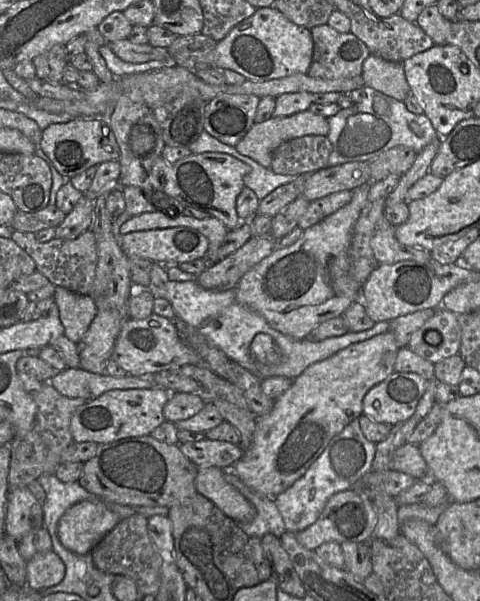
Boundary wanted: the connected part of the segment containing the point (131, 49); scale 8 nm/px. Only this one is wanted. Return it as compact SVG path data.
M128 38L106 45L123 61L140 64L149 61L171 61L167 48L156 48L149 44L135 44Z

